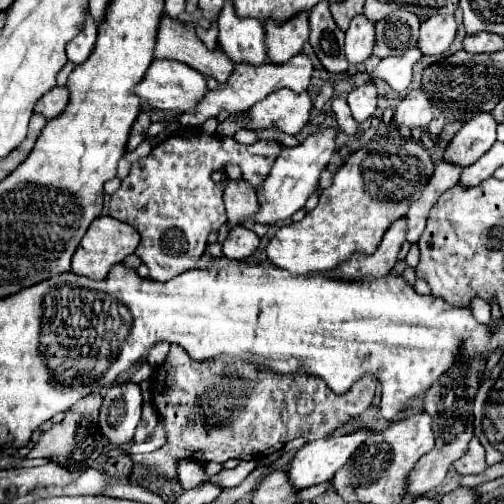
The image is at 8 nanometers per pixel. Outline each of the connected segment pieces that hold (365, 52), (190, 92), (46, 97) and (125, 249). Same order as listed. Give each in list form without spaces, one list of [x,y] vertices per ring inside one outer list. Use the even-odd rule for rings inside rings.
[[[357,14],[345,32],[345,56],[351,64],[361,64],[371,56],[375,46],[375,22],[369,22],[365,14]]]
[[[155,60],[135,90],[135,94],[141,98],[141,102],[147,102],[153,110],[173,110],[173,112],[193,110],[193,106],[197,106],[197,102],[201,102],[201,98],[207,92],[209,92],[207,78],[201,72],[181,64],[177,60]]]
[[[53,88],[47,94],[43,94],[43,98],[35,104],[35,112],[43,114],[47,118],[55,118],[65,110],[67,102],[69,102],[67,88]]]
[[[99,216],[99,218],[95,218],[93,226],[89,226],[85,238],[81,240],[81,246],[77,248],[77,254],[73,254],[71,270],[75,274],[87,276],[91,280],[103,280],[113,264],[123,262],[125,256],[129,256],[137,250],[139,240],[141,240],[141,236],[137,234],[137,230],[133,230],[133,226],[127,226],[127,222],[117,222],[111,216]]]

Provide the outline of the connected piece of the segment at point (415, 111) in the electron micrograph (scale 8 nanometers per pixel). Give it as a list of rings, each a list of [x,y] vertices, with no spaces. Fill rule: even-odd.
[[[413,90],[407,94],[401,104],[395,110],[393,124],[397,128],[427,128],[429,122],[433,120],[433,110],[429,104],[429,98],[423,90]]]

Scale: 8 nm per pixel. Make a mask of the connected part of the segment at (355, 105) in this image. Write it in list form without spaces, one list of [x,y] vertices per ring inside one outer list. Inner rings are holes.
[[[367,82],[367,84],[349,92],[347,104],[349,104],[351,114],[357,122],[363,122],[373,116],[375,108],[377,108],[377,96],[379,96],[377,86],[373,82]]]

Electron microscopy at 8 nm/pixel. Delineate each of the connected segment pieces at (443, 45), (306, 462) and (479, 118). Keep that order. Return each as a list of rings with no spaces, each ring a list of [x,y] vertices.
[[[439,14],[439,16],[427,18],[421,24],[419,48],[423,54],[443,54],[453,44],[455,34],[457,34],[455,16]]]
[[[357,430],[357,432],[351,432],[351,434],[343,434],[343,436],[329,436],[329,438],[321,438],[321,440],[315,440],[315,442],[309,442],[305,444],[297,454],[295,458],[291,460],[289,464],[289,478],[291,478],[291,484],[295,488],[309,488],[309,486],[315,486],[315,484],[321,484],[321,482],[327,482],[335,476],[335,472],[345,466],[345,462],[355,454],[355,450],[365,444],[365,440],[369,440],[373,436],[373,430]]]
[[[479,112],[455,134],[443,158],[459,166],[469,166],[477,162],[495,144],[495,140],[497,120],[491,116],[491,112]]]

